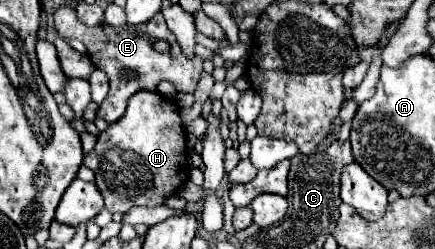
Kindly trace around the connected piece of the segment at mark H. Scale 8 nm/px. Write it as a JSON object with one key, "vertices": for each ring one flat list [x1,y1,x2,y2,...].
{"vertices":[[150,91,132,95,120,121,108,125,108,129,98,135,92,153,96,155,96,161,88,163,84,159,84,165,94,169,96,187,100,189,110,213,124,215,134,205,162,205,166,197,184,185,190,171,186,133,180,123,178,107,170,99]]}

